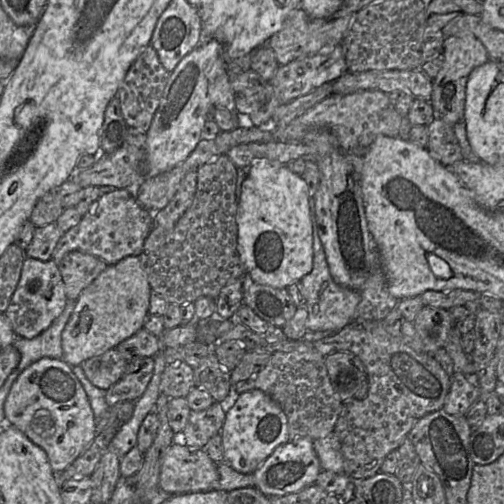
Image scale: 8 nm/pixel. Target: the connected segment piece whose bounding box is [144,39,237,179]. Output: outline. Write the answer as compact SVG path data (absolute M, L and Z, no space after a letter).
M215 39L203 40L170 73L160 105L146 132L144 179L184 162L201 140L204 124L209 117L213 119L212 110L216 107L237 113L222 47Z

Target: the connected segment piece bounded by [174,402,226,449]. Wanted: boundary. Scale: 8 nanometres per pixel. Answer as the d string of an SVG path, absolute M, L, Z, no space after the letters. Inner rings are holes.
M220 402L202 411L192 411L182 434L174 434L175 442L190 449L203 449L208 440L220 433L225 419Z

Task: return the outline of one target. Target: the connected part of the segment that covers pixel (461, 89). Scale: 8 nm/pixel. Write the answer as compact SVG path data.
M473 35L450 36L445 38L443 47L443 64L436 77L432 80L430 103L435 117L450 126L463 121L465 107L465 90L469 74L478 66L489 60L482 43Z

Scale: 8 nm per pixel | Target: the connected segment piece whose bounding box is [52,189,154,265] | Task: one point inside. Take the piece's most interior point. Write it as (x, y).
(116, 226)

